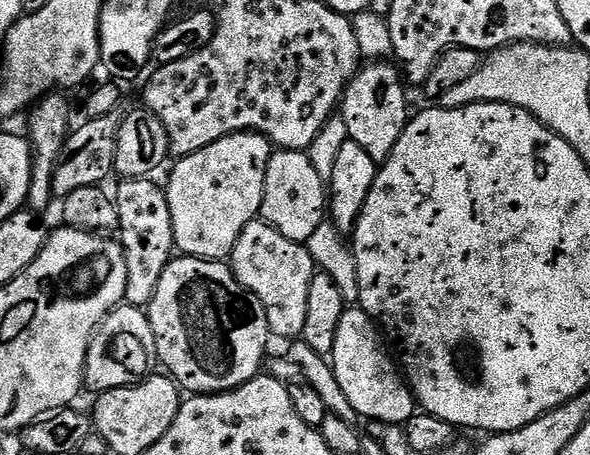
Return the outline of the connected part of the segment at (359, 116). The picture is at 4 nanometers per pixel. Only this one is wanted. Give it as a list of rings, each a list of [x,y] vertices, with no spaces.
[[[383,59],[364,64],[347,82],[347,88],[343,90],[341,98],[341,116],[348,128],[350,140],[365,147],[365,151],[369,151],[369,155],[377,163],[389,159],[409,120],[408,90],[405,88],[404,78],[394,64],[386,64],[389,63]]]

